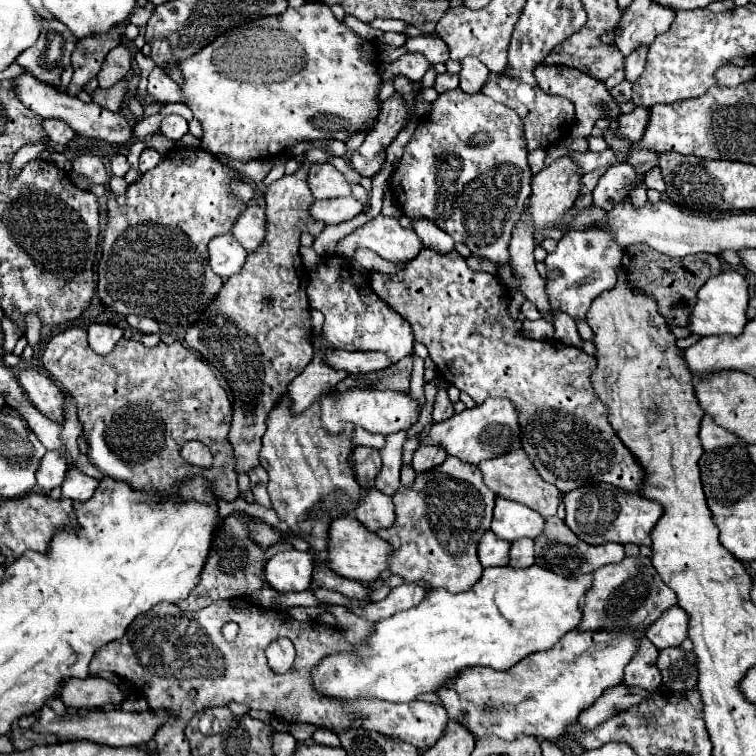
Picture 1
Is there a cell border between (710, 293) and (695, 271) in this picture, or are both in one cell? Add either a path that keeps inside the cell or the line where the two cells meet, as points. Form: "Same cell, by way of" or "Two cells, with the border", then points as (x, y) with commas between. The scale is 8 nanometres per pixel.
Two cells, with the border (688, 327), (692, 311), (698, 300), (699, 290), (711, 276), (716, 276), (722, 271)

